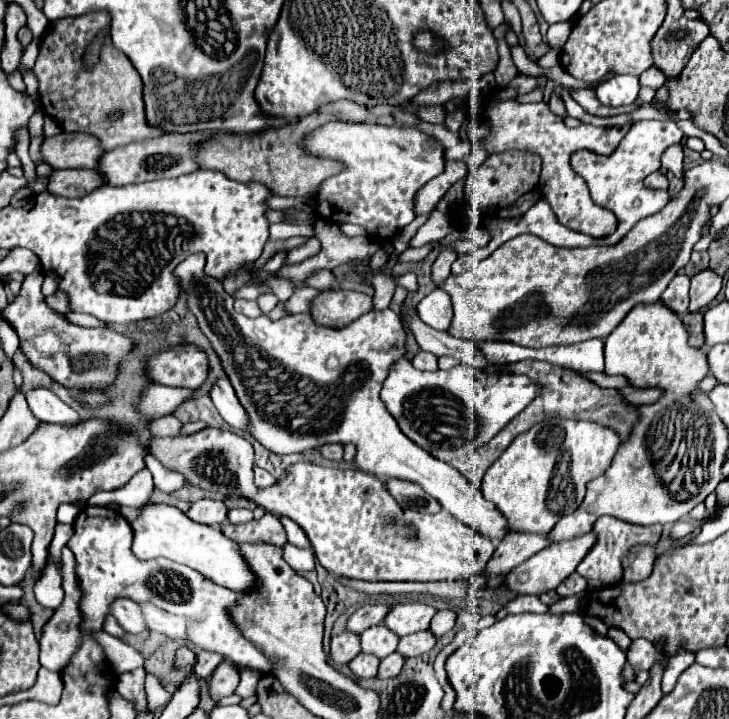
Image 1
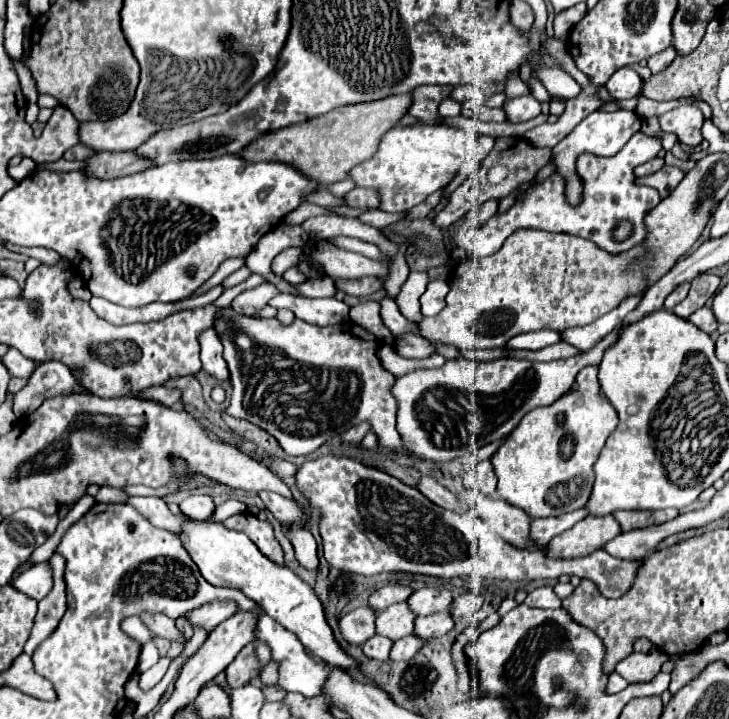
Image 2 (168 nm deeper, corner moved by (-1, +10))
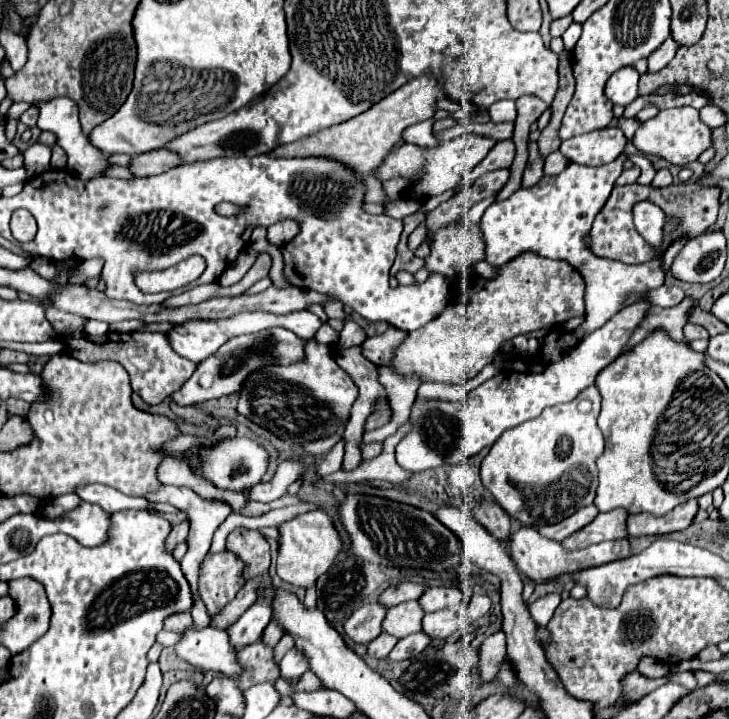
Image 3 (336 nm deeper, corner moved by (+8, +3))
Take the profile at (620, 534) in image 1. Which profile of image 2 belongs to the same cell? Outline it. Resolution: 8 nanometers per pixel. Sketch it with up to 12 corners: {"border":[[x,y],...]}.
{"border":[[618,510],[622,532],[662,524],[678,516],[666,510]]}

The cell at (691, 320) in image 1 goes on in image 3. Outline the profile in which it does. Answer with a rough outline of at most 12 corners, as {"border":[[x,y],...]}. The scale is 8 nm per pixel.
{"border":[[687,323],[685,339],[709,339],[701,325]]}

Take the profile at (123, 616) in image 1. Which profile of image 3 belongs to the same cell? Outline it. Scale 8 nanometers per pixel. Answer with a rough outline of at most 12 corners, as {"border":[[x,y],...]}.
{"border":[[215,627],[185,631],[181,659],[239,677],[229,635]]}

